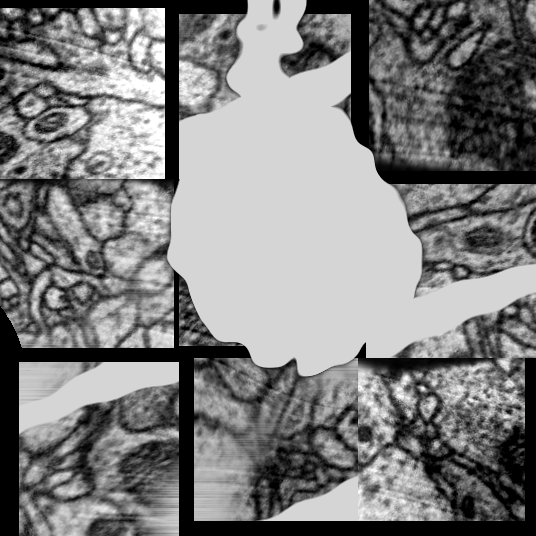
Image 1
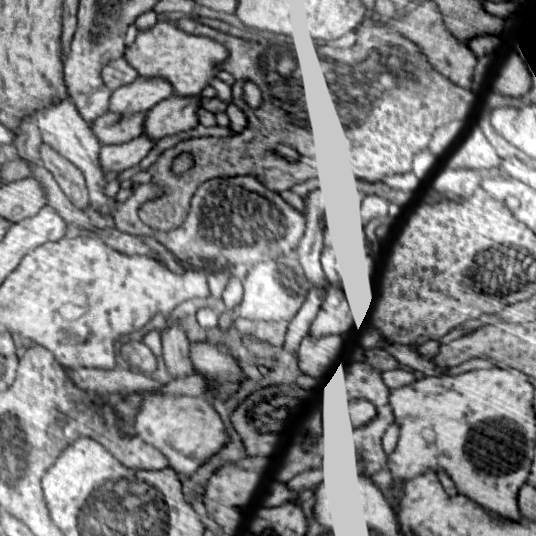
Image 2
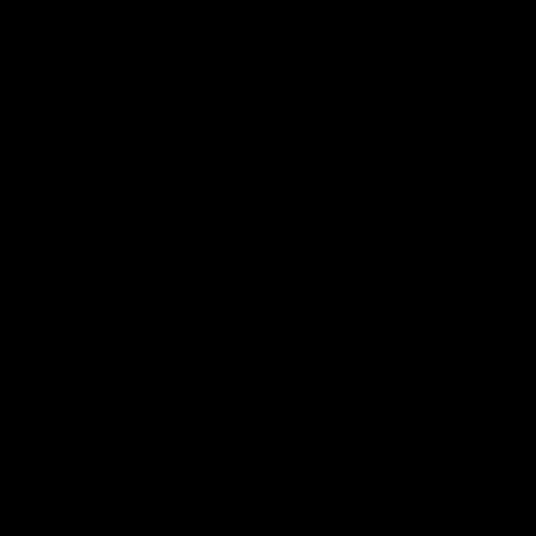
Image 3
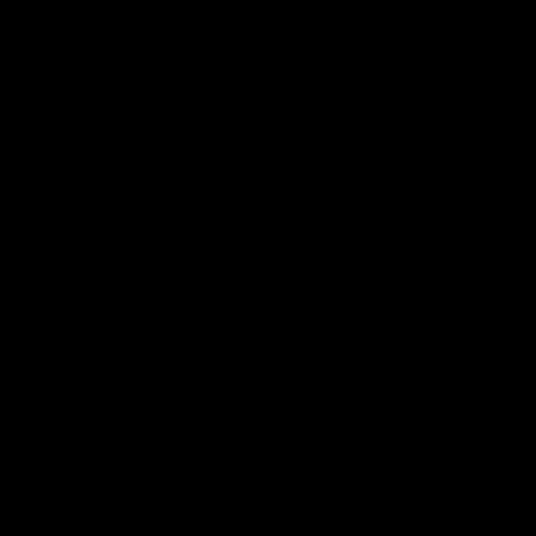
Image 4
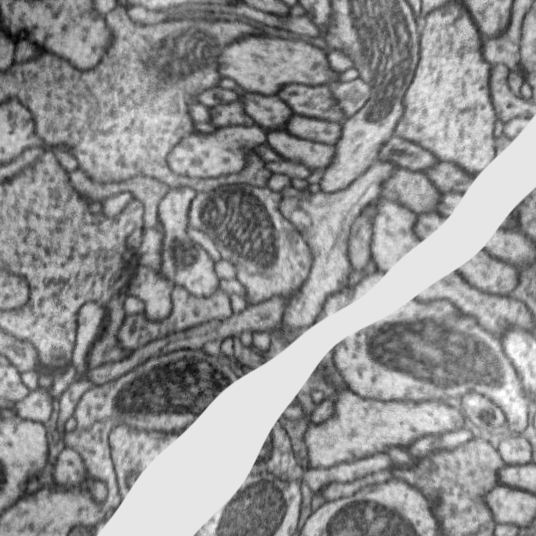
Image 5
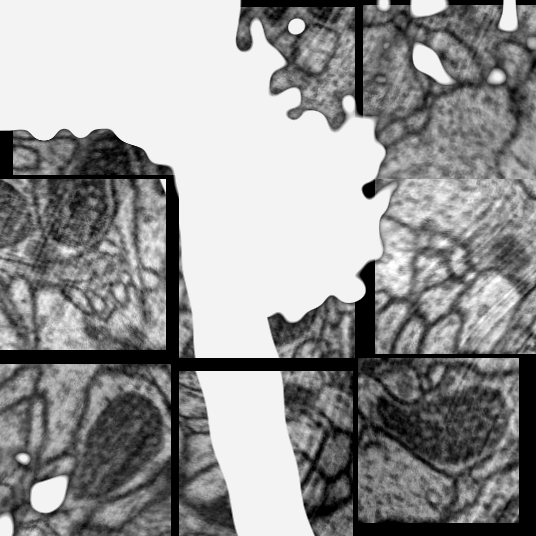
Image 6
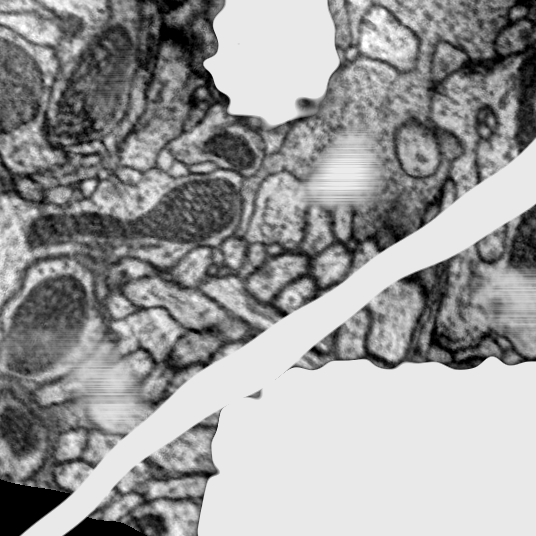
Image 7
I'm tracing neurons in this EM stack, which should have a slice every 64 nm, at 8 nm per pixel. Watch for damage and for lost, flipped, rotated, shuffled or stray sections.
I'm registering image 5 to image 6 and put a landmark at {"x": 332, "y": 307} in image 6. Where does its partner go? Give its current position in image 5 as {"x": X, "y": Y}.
{"x": 247, "y": 176}

